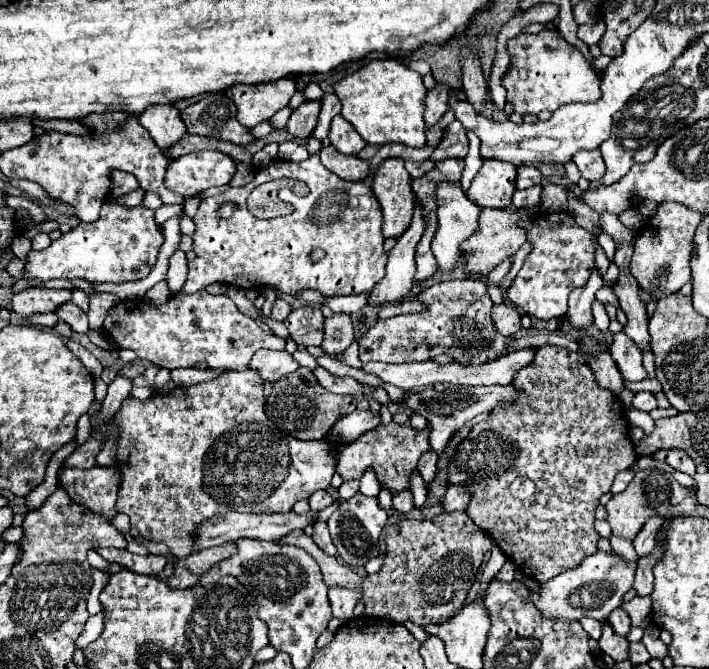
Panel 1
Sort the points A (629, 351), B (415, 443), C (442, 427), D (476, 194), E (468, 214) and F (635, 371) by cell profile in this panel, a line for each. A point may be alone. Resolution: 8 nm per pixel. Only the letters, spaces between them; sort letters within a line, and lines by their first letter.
A F
B
C
D
E

